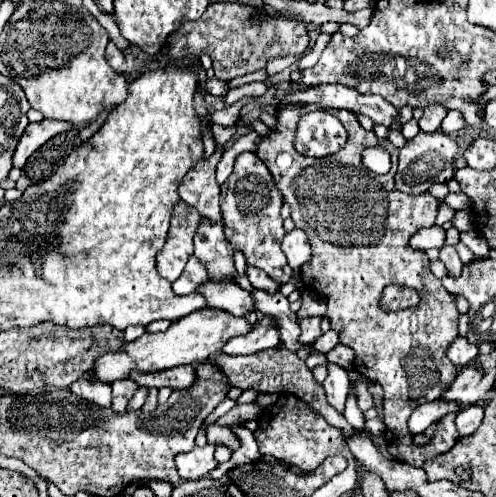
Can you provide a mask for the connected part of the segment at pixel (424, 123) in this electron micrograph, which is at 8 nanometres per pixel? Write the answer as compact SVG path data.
M431 106L429 110L425 110L423 118L419 120L419 128L421 128L423 132L435 132L435 130L439 128L441 120L445 118L445 114L447 114L447 110L445 110L445 108Z

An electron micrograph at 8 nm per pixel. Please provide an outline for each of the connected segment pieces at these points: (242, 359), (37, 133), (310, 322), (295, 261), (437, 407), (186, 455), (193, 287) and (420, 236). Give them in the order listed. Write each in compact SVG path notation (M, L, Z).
M279 346L279 348L269 348L269 350L263 350L263 352L255 352L251 356L227 356L227 354L223 354L223 356L219 356L219 366L223 368L223 372L227 372L227 378L231 380L231 386L241 388L241 390L253 388L253 390L261 390L261 392L283 392L283 390L291 392L297 398L311 404L317 412L321 412L321 416L329 424L341 428L345 436L347 436L347 432L351 432L351 426L347 424L343 414L339 414L333 406L329 406L323 386L315 382L311 370L305 366L303 360L297 358L295 352Z
M43 120L39 124L29 124L23 132L23 136L19 138L19 144L15 148L13 154L13 166L15 168L23 168L23 164L27 162L27 158L39 148L43 146L49 138L53 138L55 134L61 134L65 130L69 130L69 124L63 124L59 120Z
M319 316L299 320L299 326L301 326L301 336L299 336L299 340L303 340L305 344L307 344L307 342L315 342L315 340L321 336L321 318L319 318Z
M299 228L285 234L283 238L283 254L287 256L289 266L297 272L307 260L311 260L311 246L307 240L307 234Z
M427 402L427 404L419 404L411 418L409 418L409 432L411 434L419 434L423 432L425 428L429 428L437 418L443 418L446 414L457 414L460 410L457 402Z
M195 446L191 452L181 452L175 458L179 476L183 480L197 480L197 478L205 478L215 466L217 460L213 456L215 448L211 446Z
M191 256L191 260L187 262L187 268L179 276L179 280L173 282L173 292L175 294L193 294L205 282L207 282L207 272L203 272L203 266L199 264L199 260L195 260L195 256Z
M431 226L421 228L415 232L409 240L409 246L415 250L429 250L429 248L441 248L445 244L445 230L443 226Z

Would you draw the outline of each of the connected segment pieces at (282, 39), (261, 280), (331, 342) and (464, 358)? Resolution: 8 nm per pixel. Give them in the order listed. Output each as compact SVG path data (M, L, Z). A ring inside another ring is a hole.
M215 2L209 4L209 8L203 12L199 20L183 24L179 30L175 30L167 42L169 42L169 58L181 60L187 54L201 56L203 52L211 56L213 70L217 80L231 80L237 76L245 76L257 70L263 70L269 58L283 58L283 56L297 56L303 54L309 46L309 36L305 24L297 22L297 18L289 16L267 16L263 12L263 24L259 28L251 28L247 24L247 16L251 16L255 8L239 4L239 2ZM203 36L209 36L209 40L203 44Z
M251 266L247 268L247 278L249 278L249 282L253 284L253 288L265 290L267 294L275 294L275 292L279 292L279 288L281 288L281 284L275 286L275 280L271 280L271 276L267 278L267 276L263 274L263 270L251 268Z
M327 330L313 346L315 346L315 350L317 352L323 352L323 354L327 354L329 350L333 350L335 346L339 344L339 336L333 332L333 330Z
M457 336L449 346L447 346L447 358L455 364L455 366L465 366L469 364L475 356L477 356L477 346L469 344L467 338Z

